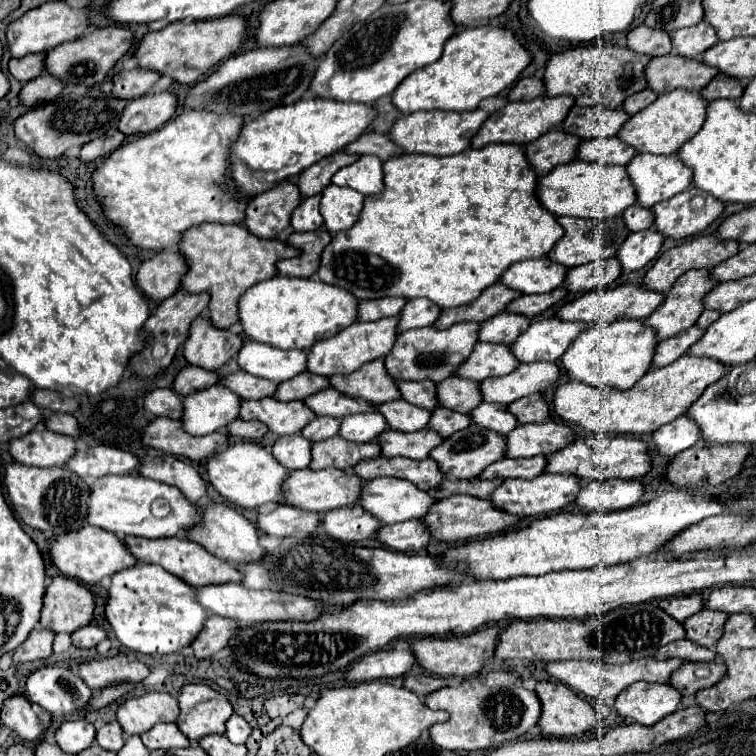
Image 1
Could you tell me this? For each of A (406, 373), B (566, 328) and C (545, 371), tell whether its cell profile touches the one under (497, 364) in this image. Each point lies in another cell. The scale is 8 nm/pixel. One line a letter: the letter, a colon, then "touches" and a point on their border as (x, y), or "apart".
A: touches (466, 358)
B: touches (514, 355)
C: touches (500, 375)

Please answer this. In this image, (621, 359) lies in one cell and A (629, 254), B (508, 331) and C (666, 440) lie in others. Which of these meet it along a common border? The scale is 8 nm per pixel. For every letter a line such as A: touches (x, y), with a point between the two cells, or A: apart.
A: apart
B: apart
C: apart

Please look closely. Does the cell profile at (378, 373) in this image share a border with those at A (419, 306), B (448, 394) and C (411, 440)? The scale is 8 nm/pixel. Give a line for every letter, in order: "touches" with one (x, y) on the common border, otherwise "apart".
A: apart
B: apart
C: apart

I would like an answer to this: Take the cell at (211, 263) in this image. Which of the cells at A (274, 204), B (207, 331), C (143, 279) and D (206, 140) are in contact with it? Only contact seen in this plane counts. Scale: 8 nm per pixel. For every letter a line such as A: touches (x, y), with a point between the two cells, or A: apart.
A: touches (256, 235)
B: touches (212, 322)
C: touches (186, 266)
D: touches (200, 225)

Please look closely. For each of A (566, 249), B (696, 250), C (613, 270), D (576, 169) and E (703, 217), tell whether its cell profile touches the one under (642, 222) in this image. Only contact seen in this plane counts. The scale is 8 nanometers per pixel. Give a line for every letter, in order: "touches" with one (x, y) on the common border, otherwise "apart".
A: touches (624, 223)
B: apart
C: apart
D: touches (628, 207)
E: touches (652, 217)

